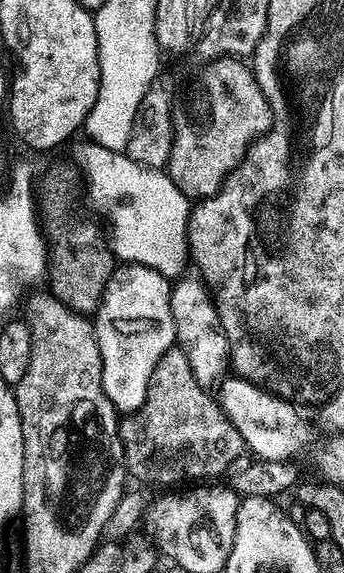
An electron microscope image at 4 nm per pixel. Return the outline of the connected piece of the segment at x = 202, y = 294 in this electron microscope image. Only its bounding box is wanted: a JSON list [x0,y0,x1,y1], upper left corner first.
[170,277,230,388]

